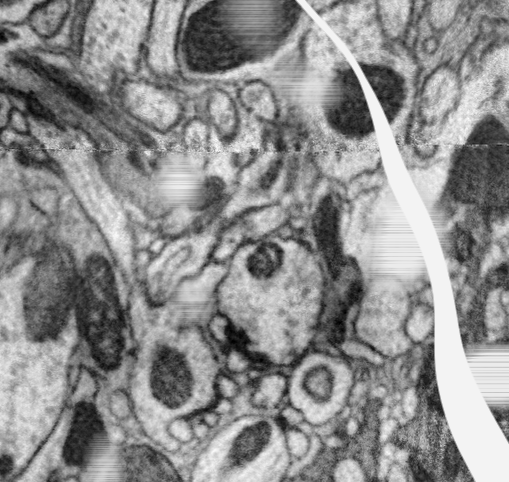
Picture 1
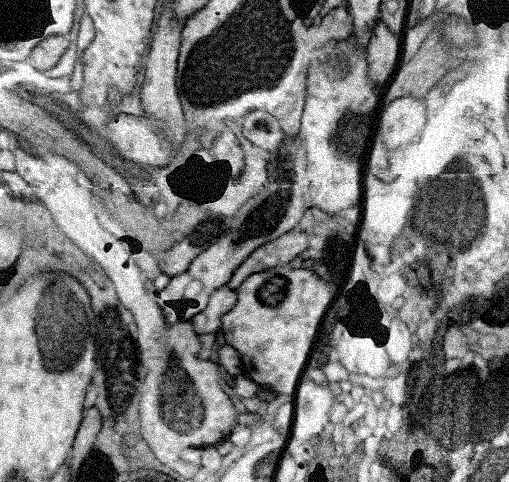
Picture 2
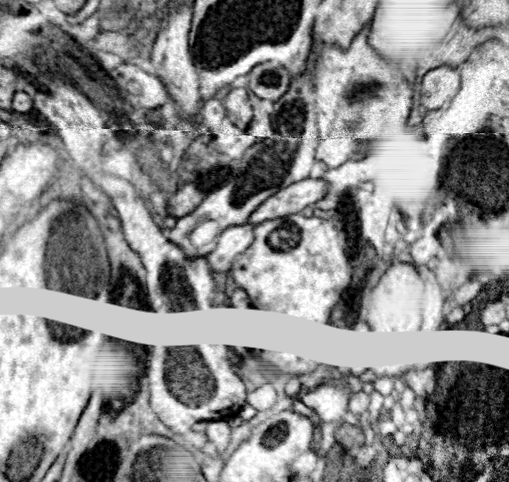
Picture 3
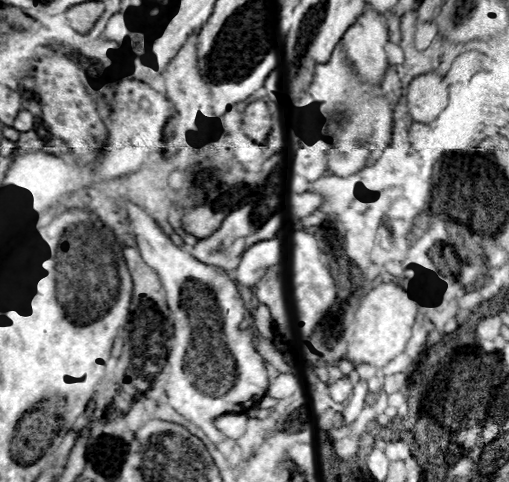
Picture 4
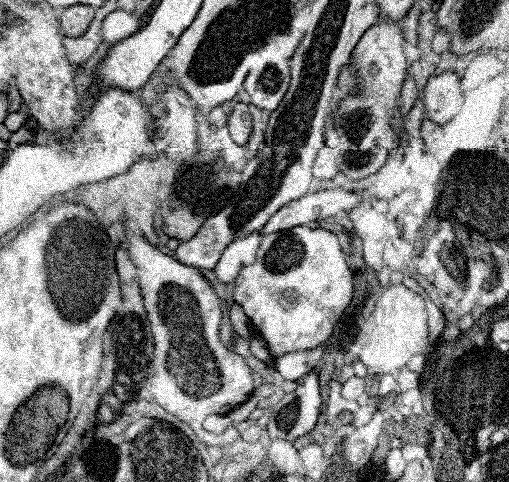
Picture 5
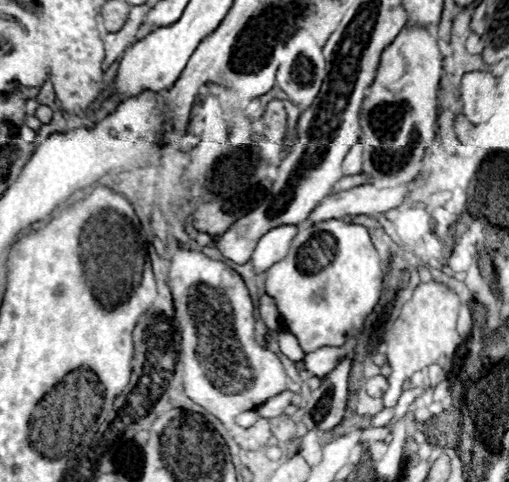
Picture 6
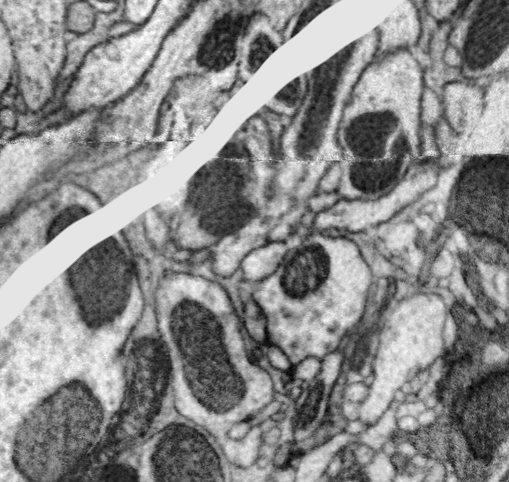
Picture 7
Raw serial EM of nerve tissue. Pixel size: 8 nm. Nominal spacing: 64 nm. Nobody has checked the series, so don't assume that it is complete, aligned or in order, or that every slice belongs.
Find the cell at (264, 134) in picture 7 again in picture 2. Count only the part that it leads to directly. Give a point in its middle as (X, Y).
(228, 152)

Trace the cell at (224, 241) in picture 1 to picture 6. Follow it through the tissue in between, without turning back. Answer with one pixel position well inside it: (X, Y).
(366, 200)

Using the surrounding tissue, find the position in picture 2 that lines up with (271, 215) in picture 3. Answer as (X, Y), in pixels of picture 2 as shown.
(263, 269)

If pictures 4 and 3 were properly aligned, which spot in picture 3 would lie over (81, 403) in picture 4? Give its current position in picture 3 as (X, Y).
(73, 420)

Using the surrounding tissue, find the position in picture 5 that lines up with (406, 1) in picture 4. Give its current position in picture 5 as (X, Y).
(422, 0)

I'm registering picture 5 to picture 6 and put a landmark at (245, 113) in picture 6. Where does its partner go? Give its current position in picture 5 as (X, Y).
(212, 118)

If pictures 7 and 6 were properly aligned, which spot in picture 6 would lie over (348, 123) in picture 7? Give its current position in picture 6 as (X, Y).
(365, 108)

